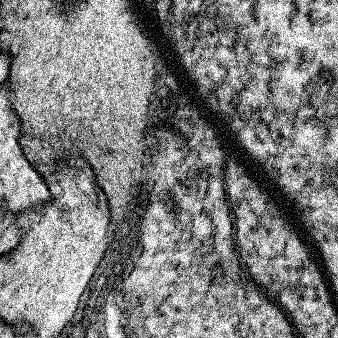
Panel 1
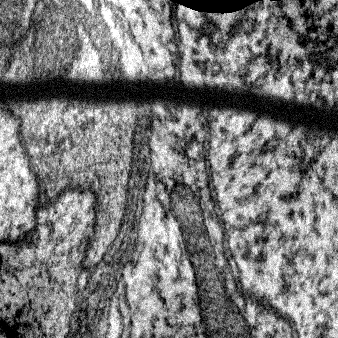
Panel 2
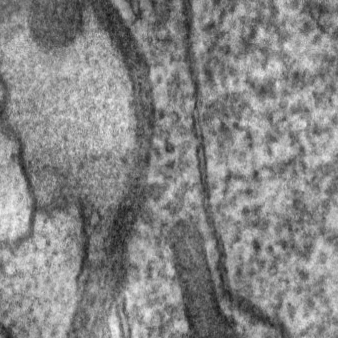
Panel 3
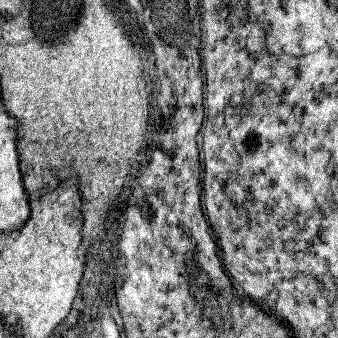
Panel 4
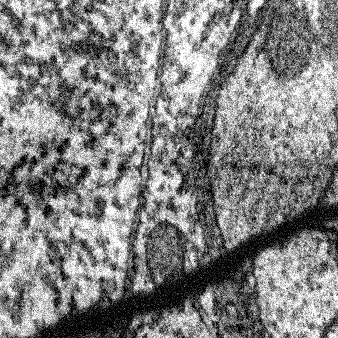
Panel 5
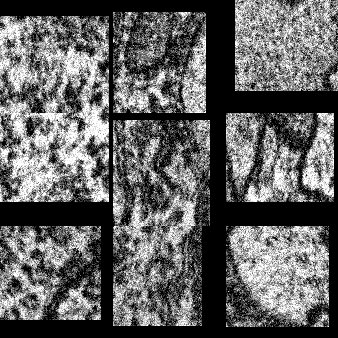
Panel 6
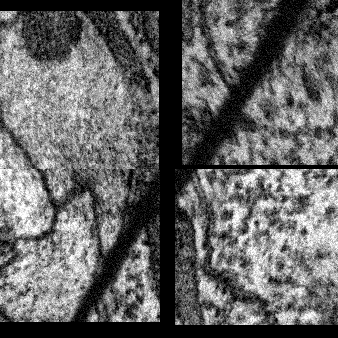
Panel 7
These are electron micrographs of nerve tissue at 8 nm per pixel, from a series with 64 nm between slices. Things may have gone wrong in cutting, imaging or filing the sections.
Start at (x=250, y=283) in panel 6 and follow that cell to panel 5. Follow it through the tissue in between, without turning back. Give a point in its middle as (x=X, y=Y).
(x=299, y=271)

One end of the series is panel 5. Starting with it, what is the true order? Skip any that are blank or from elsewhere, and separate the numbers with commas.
5, 2, 3, 7, 4, 1, 6

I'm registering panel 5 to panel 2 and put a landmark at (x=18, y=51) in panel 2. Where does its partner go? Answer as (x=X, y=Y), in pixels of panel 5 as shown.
(x=325, y=42)

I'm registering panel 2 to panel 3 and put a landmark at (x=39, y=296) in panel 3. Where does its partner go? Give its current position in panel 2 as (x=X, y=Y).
(x=42, y=286)

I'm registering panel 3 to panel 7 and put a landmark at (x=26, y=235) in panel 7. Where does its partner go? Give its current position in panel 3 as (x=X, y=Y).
(x=5, y=236)

